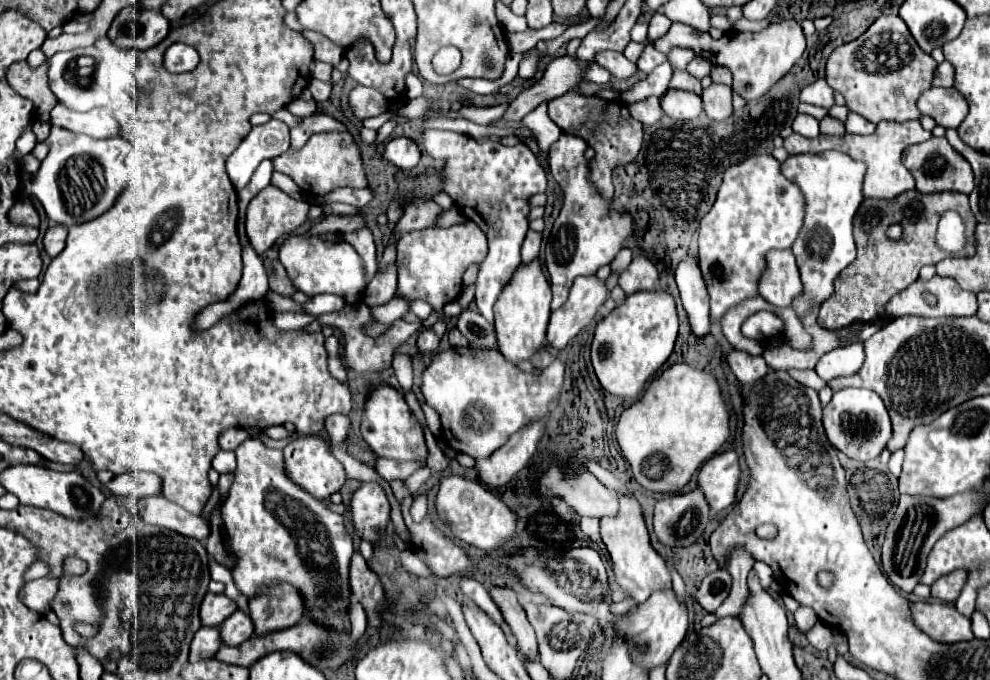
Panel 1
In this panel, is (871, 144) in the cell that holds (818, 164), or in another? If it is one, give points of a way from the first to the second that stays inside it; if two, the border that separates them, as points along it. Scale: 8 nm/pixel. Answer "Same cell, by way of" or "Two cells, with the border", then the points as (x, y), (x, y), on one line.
Two cells, with the border (790, 156), (821, 154), (821, 152), (826, 152), (827, 150), (836, 150), (847, 153), (858, 161), (863, 161), (867, 165), (863, 184), (865, 198)

